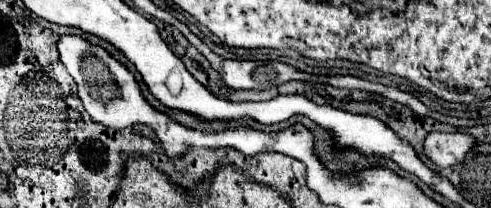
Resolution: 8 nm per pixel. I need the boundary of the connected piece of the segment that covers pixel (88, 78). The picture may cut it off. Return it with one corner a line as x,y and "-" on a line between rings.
61,35
57,39
59,39
57,47
59,47
61,63
67,67
69,75
75,79
75,83
79,87
79,97
83,101
85,111
91,115
91,119
105,125
105,127
113,127
113,129
125,129
135,123
143,123
157,133
157,137
161,139
165,153
169,157
179,157
189,145
209,147
209,149
233,147
233,149
241,151
243,155
257,155
261,151
277,151
277,153
289,155
289,133
311,133
301,123
295,123
295,125
291,125
283,131
277,131
277,133
267,133
267,131
259,131
259,129
243,127
243,125
239,125
235,129
223,129
223,131
211,131
211,133
185,127
185,125
177,123
171,115
157,111
143,97
143,91
141,91
139,83
135,81
133,73
123,63
113,59
113,55
109,51
105,51
99,45
89,43
81,35

